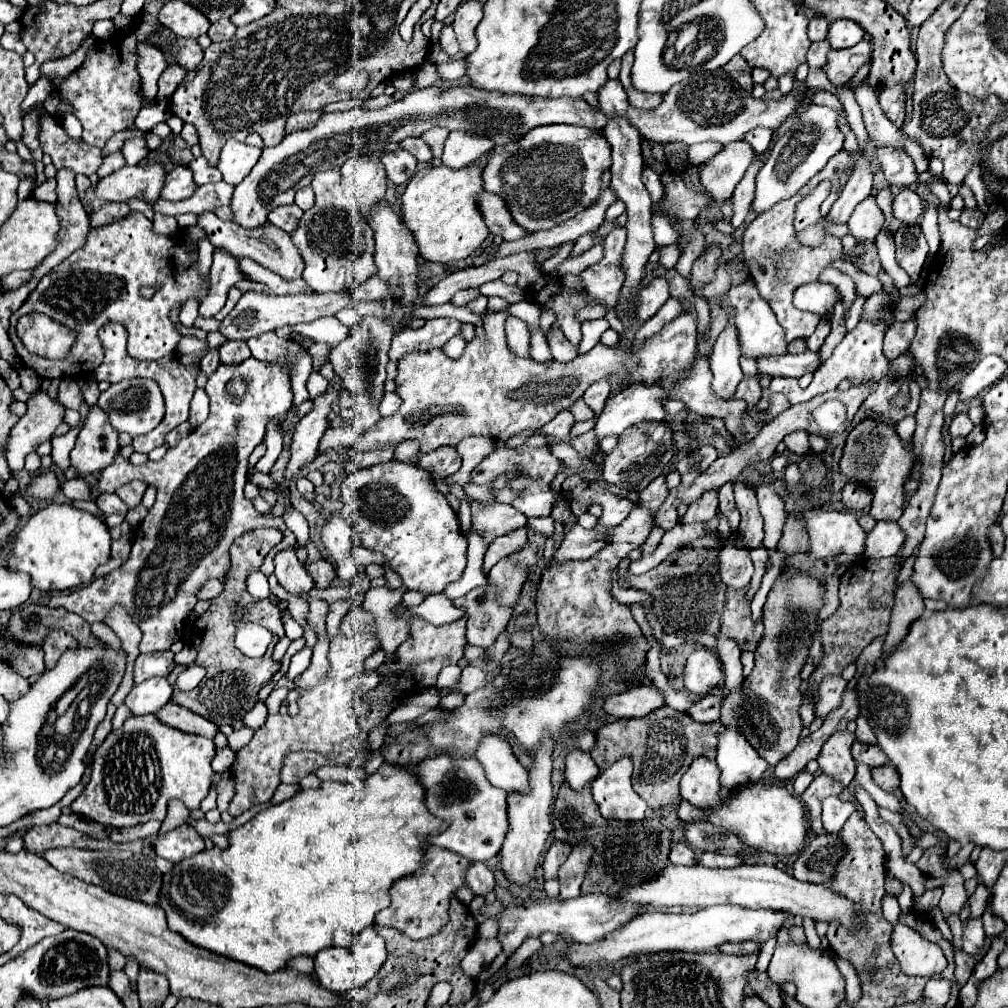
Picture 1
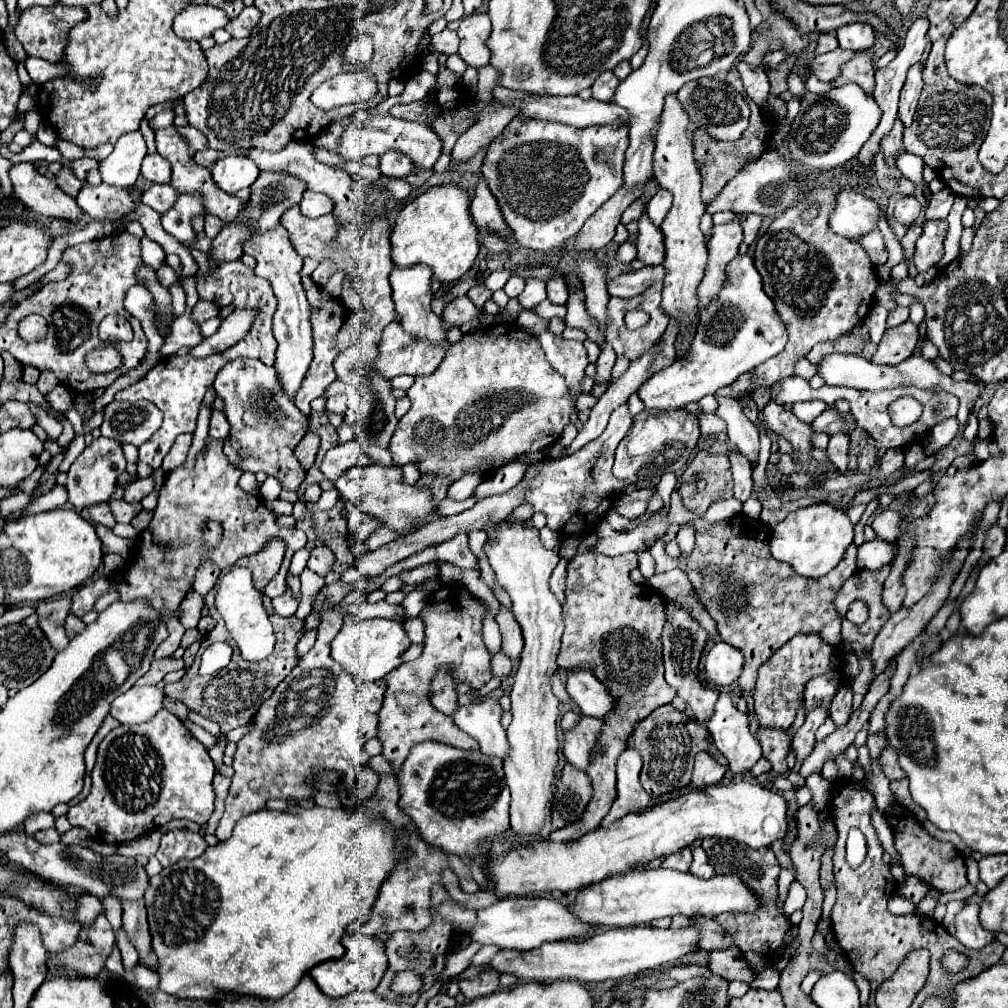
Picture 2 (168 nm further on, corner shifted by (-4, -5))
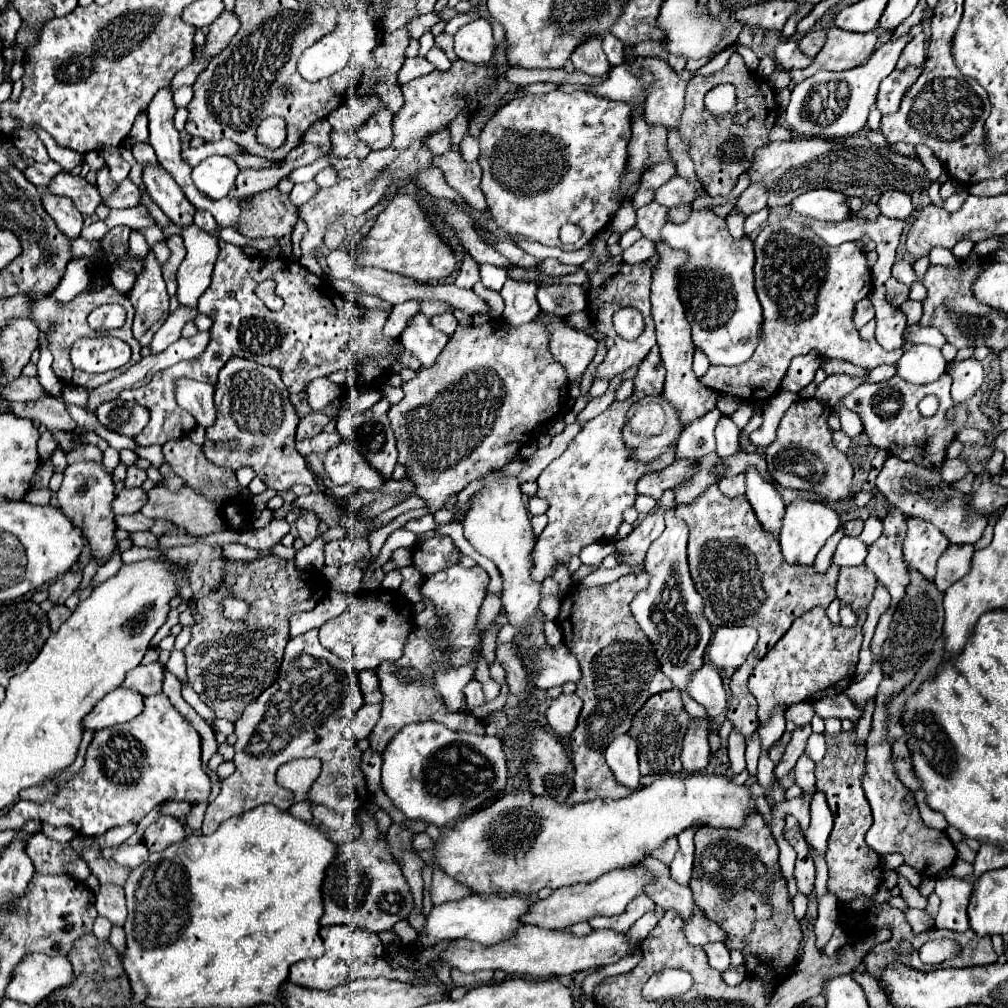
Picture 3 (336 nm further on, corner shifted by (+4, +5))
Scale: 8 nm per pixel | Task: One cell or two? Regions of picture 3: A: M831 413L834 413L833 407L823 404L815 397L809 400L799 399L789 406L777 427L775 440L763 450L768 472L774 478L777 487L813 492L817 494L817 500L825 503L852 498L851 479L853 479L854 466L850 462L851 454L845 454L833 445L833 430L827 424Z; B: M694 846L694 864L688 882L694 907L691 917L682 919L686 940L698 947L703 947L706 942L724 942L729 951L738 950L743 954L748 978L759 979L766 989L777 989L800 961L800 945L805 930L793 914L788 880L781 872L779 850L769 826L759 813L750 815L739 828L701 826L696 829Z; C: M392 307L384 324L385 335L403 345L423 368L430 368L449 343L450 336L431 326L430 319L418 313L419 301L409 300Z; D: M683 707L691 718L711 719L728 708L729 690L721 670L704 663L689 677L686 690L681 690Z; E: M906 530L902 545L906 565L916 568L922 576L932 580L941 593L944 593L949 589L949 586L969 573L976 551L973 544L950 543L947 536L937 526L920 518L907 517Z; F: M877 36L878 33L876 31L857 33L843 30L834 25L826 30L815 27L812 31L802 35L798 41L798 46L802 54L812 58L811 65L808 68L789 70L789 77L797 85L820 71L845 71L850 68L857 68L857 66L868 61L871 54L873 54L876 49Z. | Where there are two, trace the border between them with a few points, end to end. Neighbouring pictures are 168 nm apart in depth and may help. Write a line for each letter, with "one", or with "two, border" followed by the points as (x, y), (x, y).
A: one
B: two, border (694, 905), (722, 929), (725, 934), (724, 941)
C: two, border (418, 313), (409, 320), (409, 323), (397, 339)
D: two, border (686, 690), (704, 708), (708, 718)
E: two, border (949, 542), (936, 560), (933, 580)
F: two, border (825, 30), (824, 43), (812, 59)

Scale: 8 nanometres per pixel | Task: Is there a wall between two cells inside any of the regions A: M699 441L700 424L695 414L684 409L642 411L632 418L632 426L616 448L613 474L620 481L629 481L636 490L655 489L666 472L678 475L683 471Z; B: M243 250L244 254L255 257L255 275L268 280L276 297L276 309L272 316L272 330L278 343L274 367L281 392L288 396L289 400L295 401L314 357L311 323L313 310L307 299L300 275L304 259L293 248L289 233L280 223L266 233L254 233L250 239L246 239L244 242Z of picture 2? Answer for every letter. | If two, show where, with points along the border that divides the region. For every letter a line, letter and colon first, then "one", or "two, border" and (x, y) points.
A: one
B: one

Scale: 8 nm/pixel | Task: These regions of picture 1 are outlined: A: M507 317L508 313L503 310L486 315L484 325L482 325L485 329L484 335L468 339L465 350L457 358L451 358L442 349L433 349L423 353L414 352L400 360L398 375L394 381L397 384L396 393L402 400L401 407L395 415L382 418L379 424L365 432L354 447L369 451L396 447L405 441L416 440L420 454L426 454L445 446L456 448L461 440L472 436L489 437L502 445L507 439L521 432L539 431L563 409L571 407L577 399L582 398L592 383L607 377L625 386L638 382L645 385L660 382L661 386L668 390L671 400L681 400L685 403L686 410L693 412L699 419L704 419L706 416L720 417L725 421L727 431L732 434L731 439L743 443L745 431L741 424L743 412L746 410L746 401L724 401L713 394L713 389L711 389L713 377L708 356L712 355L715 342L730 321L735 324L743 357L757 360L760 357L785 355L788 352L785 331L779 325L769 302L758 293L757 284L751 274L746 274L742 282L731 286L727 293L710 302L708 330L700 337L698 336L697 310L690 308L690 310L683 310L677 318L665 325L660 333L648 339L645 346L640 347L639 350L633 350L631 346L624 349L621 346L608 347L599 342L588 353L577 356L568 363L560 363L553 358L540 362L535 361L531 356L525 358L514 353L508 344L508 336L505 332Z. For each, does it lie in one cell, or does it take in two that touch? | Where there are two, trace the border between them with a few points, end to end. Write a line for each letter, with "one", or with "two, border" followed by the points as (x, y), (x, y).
A: two, border (699, 337), (696, 341), (696, 355), (700, 359), (707, 360)

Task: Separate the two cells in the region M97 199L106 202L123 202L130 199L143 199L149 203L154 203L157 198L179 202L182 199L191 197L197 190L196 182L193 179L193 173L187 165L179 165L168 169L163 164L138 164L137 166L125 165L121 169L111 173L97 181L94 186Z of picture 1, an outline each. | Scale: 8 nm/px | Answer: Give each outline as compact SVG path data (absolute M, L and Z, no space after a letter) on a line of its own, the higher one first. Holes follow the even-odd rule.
M163 164L125 165L97 181L95 195L106 202L123 202L143 199L149 203L157 201L168 168Z
M179 165L168 169L158 198L179 202L182 199L191 197L196 190L196 182L194 182L190 167L187 165Z

